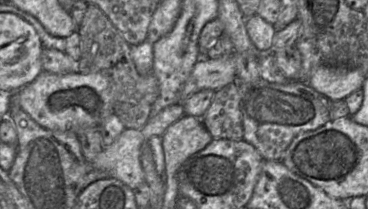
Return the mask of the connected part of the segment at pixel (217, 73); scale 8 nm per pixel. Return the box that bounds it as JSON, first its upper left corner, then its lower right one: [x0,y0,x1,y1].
[180,55,236,103]

